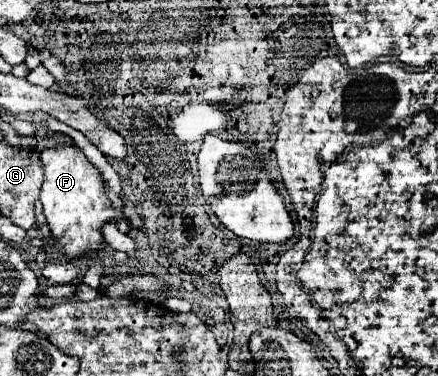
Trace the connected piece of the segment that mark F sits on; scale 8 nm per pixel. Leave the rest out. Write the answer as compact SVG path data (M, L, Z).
M59 146L57 150L43 150L45 182L41 188L41 204L47 224L51 228L53 246L67 258L81 258L83 254L97 254L105 248L103 224L113 222L113 206L105 196L103 178L99 170L83 156L77 146Z

